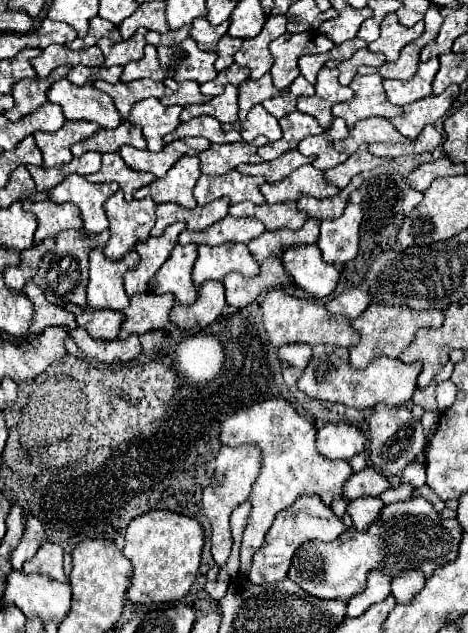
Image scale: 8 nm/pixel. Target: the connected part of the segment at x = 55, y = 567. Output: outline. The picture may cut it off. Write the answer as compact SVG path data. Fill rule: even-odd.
M43 544L39 552L23 564L25 574L47 574L59 582L67 582L67 576L63 572L63 550L57 544Z

